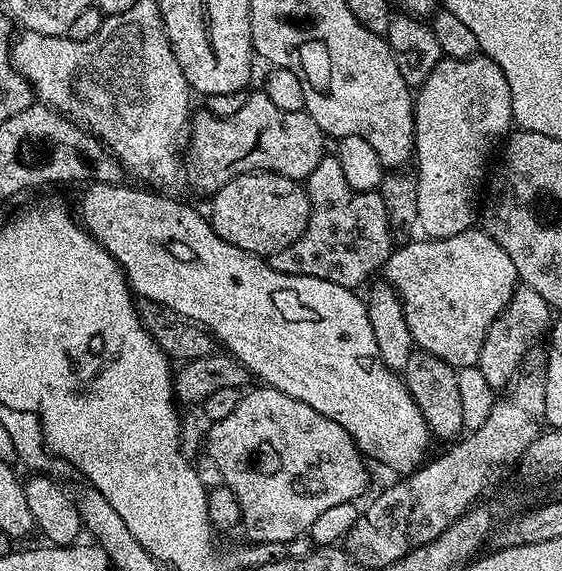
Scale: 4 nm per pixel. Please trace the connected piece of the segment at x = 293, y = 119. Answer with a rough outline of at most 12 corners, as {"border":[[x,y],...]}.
{"border":[[250,93],[191,118],[187,174],[215,192],[254,172],[305,180],[326,135]]}

